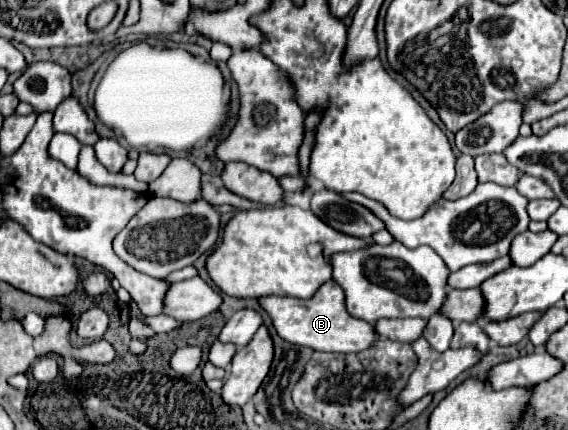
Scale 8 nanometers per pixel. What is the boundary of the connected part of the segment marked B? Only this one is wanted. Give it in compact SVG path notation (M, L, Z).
M329 282L319 288L319 292L309 300L299 298L283 298L283 296L265 296L259 298L261 306L273 318L273 324L279 336L291 344L309 346L319 352L337 352L337 354L353 354L371 348L377 340L375 326L363 320L349 316L343 304L343 290L339 284Z

